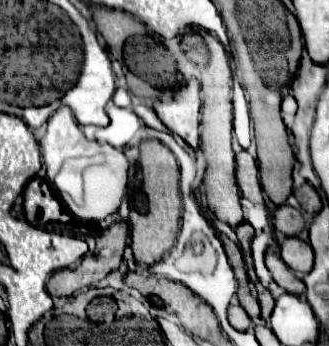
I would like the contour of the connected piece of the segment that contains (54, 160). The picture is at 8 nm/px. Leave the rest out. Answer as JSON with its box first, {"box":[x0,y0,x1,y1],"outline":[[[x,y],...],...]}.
{"box":[39,107,101,183],"outline":[[[59,107],[49,119],[45,135],[39,139],[43,165],[47,169],[49,183],[57,175],[61,163],[69,157],[91,157],[101,151],[97,141],[89,141],[77,125],[69,107]]]}

